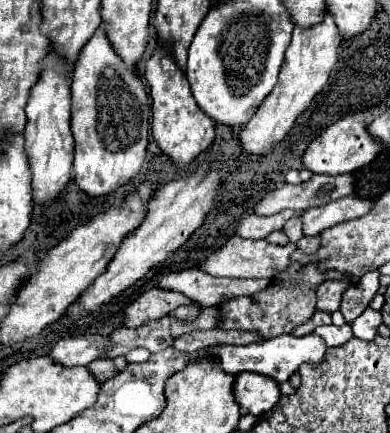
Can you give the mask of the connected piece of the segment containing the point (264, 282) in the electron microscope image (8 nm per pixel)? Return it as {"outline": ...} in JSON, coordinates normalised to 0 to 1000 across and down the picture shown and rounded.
{"outline":[[[469,621],[454,630],[428,630],[408,649],[413,667],[459,672],[515,709],[551,709],[567,695],[649,681],[690,658],[690,644],[582,644],[582,640],[541,640],[515,630],[510,621]]]}

